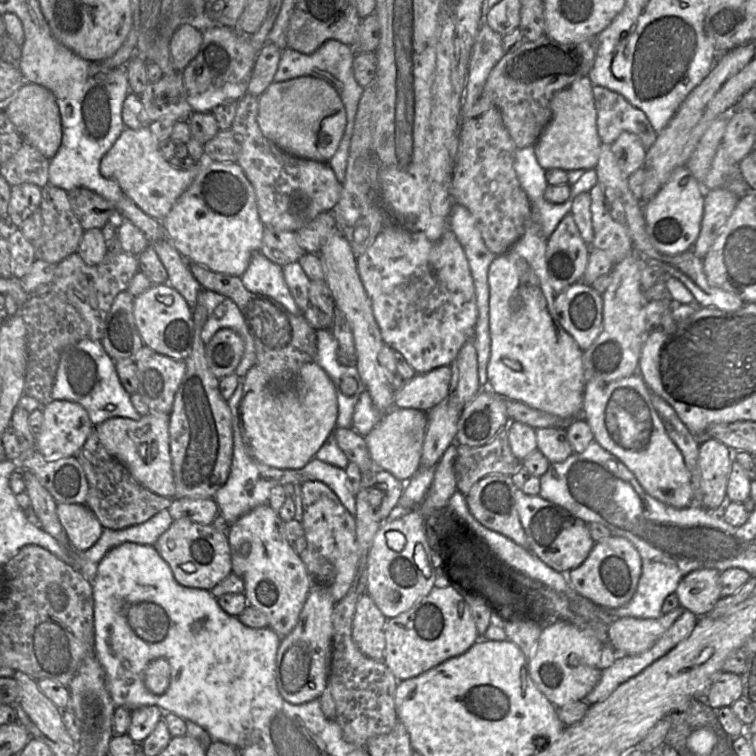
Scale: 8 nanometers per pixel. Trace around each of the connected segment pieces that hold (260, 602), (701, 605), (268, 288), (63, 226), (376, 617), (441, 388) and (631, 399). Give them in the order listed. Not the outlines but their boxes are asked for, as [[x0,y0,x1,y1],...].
[[227,503,313,639],[675,569,721,617],[240,253,301,315],[32,183,85,265],[352,592,386,661],[394,365,451,412],[581,373,694,508]]

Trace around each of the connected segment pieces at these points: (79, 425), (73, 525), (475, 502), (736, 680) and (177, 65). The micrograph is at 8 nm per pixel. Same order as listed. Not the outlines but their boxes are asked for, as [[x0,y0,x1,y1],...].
[[36,400,93,457],[56,503,104,550],[465,474,527,547],[708,672,742,709],[170,24,202,72]]

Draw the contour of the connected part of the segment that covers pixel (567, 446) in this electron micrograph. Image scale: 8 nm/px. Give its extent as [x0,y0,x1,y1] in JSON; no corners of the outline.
[535,427,574,463]

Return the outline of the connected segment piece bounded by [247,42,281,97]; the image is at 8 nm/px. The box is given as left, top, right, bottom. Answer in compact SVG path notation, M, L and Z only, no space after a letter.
M267 42L257 55L253 67L247 93L259 97L273 82L281 57L281 50L271 42Z

